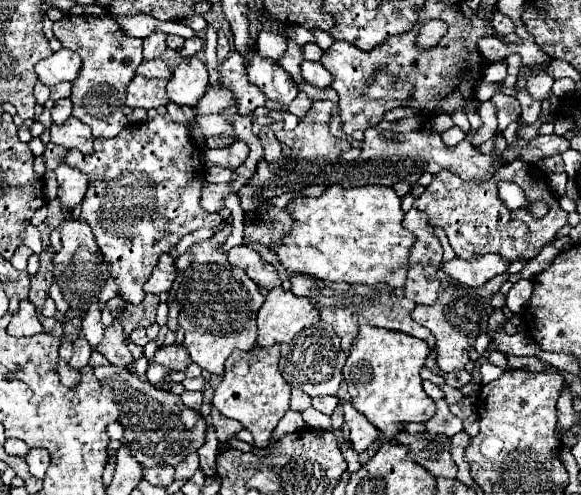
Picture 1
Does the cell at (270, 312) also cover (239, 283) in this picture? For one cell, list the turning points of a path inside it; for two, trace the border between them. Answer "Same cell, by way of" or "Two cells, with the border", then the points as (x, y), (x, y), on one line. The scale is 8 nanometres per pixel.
Two cells, with the border (257, 345), (256, 320), (258, 310), (260, 310), (262, 304), (264, 304), (265, 302), (265, 297)

